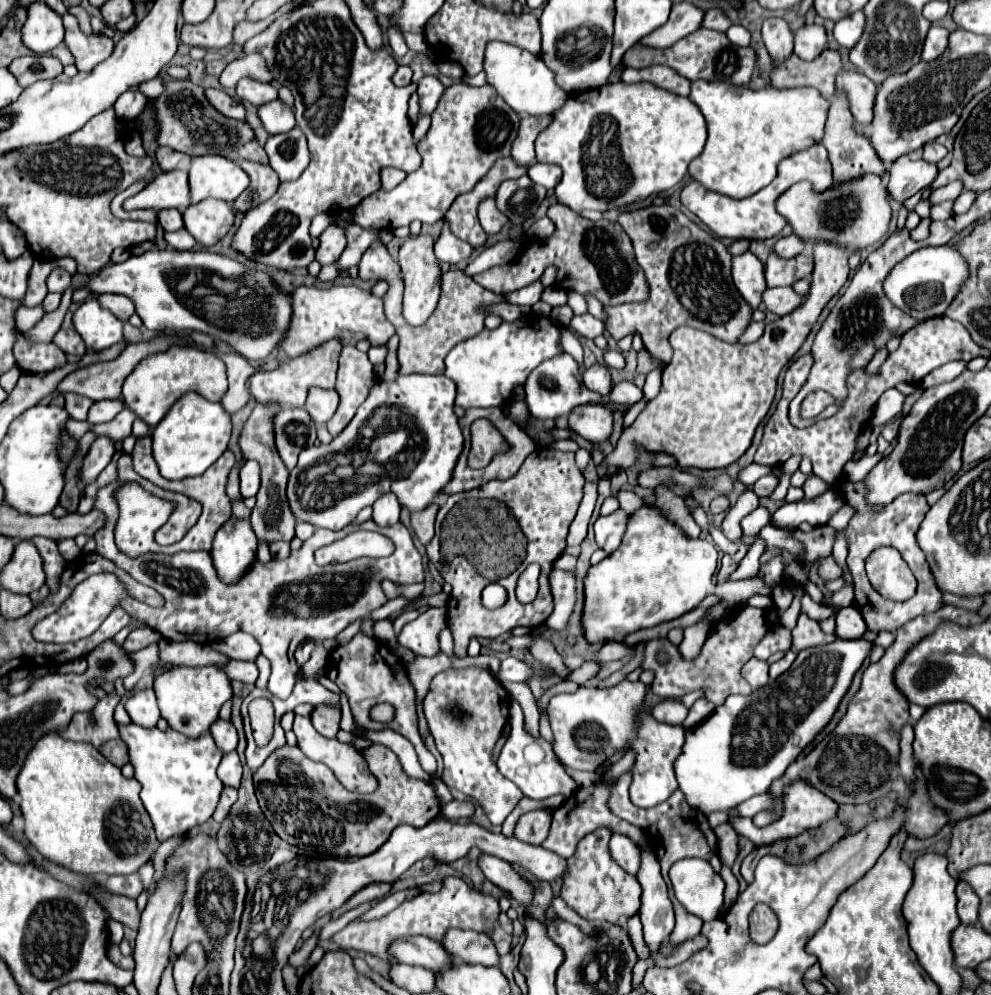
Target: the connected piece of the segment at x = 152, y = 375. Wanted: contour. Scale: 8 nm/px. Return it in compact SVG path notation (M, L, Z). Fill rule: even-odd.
M172 344L166 352L158 352L142 360L138 368L124 380L122 398L124 404L136 412L148 426L156 426L172 404L186 392L198 392L210 402L220 402L228 390L226 368L214 350L200 346L178 346Z

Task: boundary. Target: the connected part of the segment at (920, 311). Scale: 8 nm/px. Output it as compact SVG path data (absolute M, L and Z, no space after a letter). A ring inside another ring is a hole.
M944 244L936 248L928 246L912 252L894 266L894 270L884 280L884 292L892 300L892 304L898 306L908 316L928 320L946 312L948 304L952 302L952 298L958 296L968 276L970 276L968 262L964 260L964 256L960 256L954 244Z

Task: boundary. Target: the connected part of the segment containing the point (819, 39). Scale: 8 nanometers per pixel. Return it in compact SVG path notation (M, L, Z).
M802 26L794 34L794 54L802 60L814 60L826 48L826 32L822 26Z

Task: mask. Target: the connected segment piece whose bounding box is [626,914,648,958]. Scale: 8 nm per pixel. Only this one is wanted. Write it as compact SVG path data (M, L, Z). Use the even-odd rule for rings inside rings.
M636 914L636 916L628 918L628 926L626 926L626 928L630 928L630 938L632 938L634 946L636 946L636 952L638 952L638 956L640 956L640 958L644 958L648 950L646 950L644 938L642 938L642 924L640 924L640 916Z

